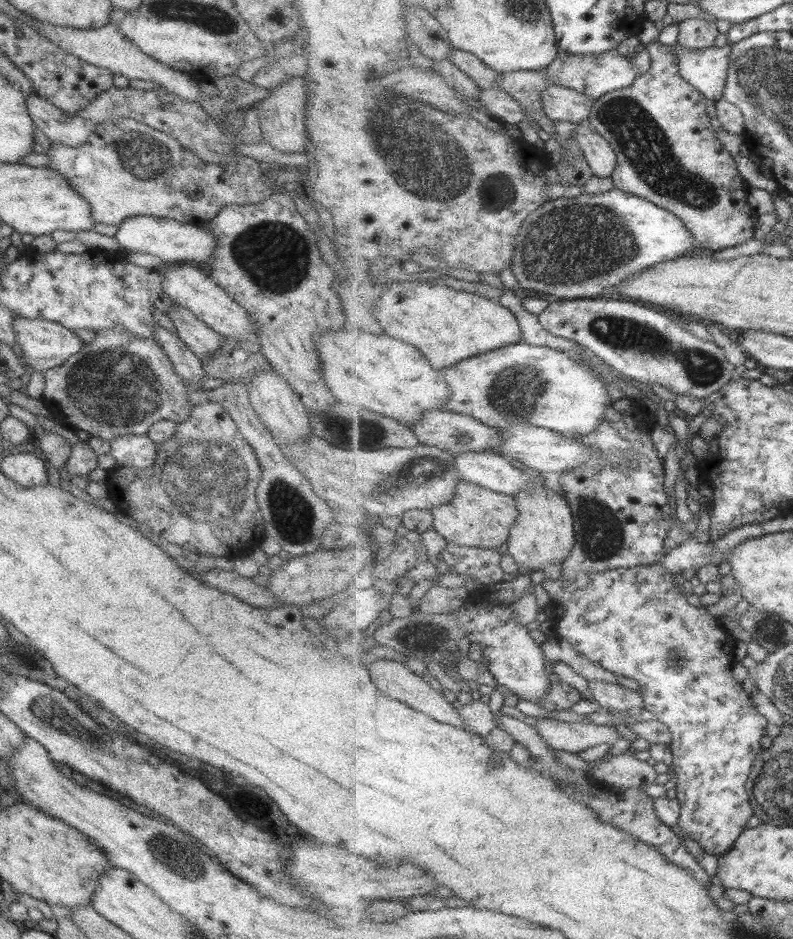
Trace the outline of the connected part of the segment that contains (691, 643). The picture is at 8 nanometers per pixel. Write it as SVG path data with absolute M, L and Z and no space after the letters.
M654 562L648 565L637 565L631 568L616 568L603 572L590 572L589 574L578 574L577 579L568 579L562 575L558 579L545 578L541 582L542 588L550 596L559 596L560 599L555 606L564 608L562 616L556 620L557 634L566 638L571 646L585 658L600 664L603 668L609 670L616 675L632 678L641 687L639 694L643 696L645 701L645 710L650 711L655 718L669 727L671 730L670 750L673 754L674 772L677 774L677 799L681 803L681 816L679 826L688 832L688 836L697 841L700 846L708 854L715 856L723 855L730 851L735 843L738 842L739 837L747 830L749 820L753 818L754 806L750 799L750 792L747 788L747 783L750 782L750 774L754 767L754 762L759 758L762 752L763 744L761 740L767 736L768 720L758 710L755 710L751 702L751 695L747 696L741 688L741 683L737 684L735 678L731 676L731 658L729 658L729 646L731 642L727 640L723 628L719 626L717 618L713 614L709 614L703 607L693 606L687 603L684 589L678 590L675 588L676 582L674 576L664 567L661 562Z

